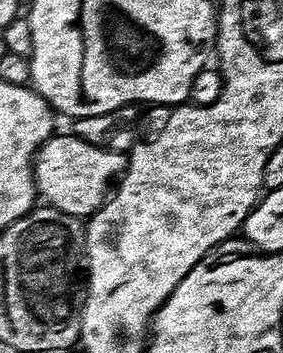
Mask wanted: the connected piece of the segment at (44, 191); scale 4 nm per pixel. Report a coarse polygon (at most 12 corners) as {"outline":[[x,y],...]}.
{"outline":[[57,132],[33,179],[48,205],[84,219],[124,171],[124,153]]}

